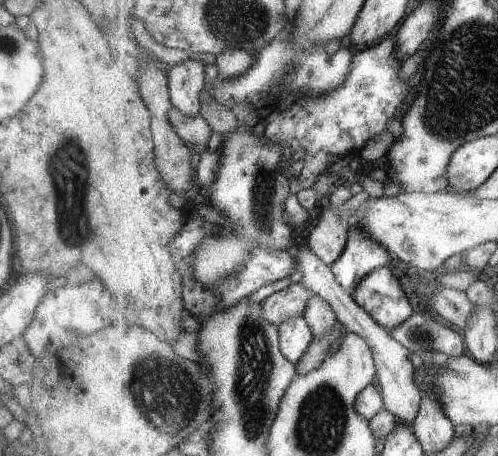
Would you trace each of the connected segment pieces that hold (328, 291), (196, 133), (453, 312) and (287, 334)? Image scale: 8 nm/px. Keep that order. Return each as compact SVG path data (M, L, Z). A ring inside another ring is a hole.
M297 245L300 251L297 256L298 270L303 274L301 283L307 285L316 295L324 298L333 310L336 310L338 322L347 328L348 332L360 334L372 346L374 358L376 359L377 385L379 386L386 409L392 412L400 423L412 427L420 413L423 388L416 382L416 368L410 350L403 346L391 333L379 324L365 308L354 298L352 292L347 290L333 274L331 265L321 260L308 245Z
M174 106L169 113L169 118L173 128L185 142L201 144L206 148L213 130L203 115L188 117Z
M441 287L432 298L432 306L443 321L462 331L466 328L468 320L471 320L477 305L471 302L465 291Z
M304 315L285 321L279 328L280 349L285 358L296 365L314 341L313 331Z

